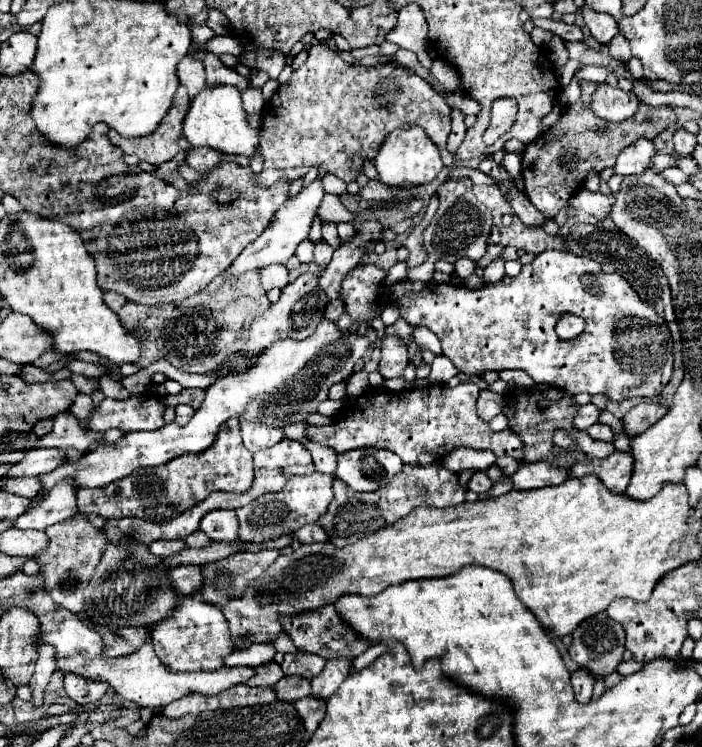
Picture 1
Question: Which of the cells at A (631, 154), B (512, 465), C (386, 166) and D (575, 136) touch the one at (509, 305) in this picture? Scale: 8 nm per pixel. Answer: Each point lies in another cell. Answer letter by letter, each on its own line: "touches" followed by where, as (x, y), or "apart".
A: apart
B: apart
C: apart
D: apart

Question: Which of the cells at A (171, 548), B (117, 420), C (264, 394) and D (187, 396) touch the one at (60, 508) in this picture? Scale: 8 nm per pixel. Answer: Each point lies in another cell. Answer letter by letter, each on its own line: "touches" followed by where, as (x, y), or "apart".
A: apart
B: apart
C: touches (60, 481)
D: apart

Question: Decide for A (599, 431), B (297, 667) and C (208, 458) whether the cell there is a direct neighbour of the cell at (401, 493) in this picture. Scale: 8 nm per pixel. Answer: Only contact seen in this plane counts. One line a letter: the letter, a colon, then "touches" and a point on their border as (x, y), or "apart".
A: apart
B: apart
C: apart

